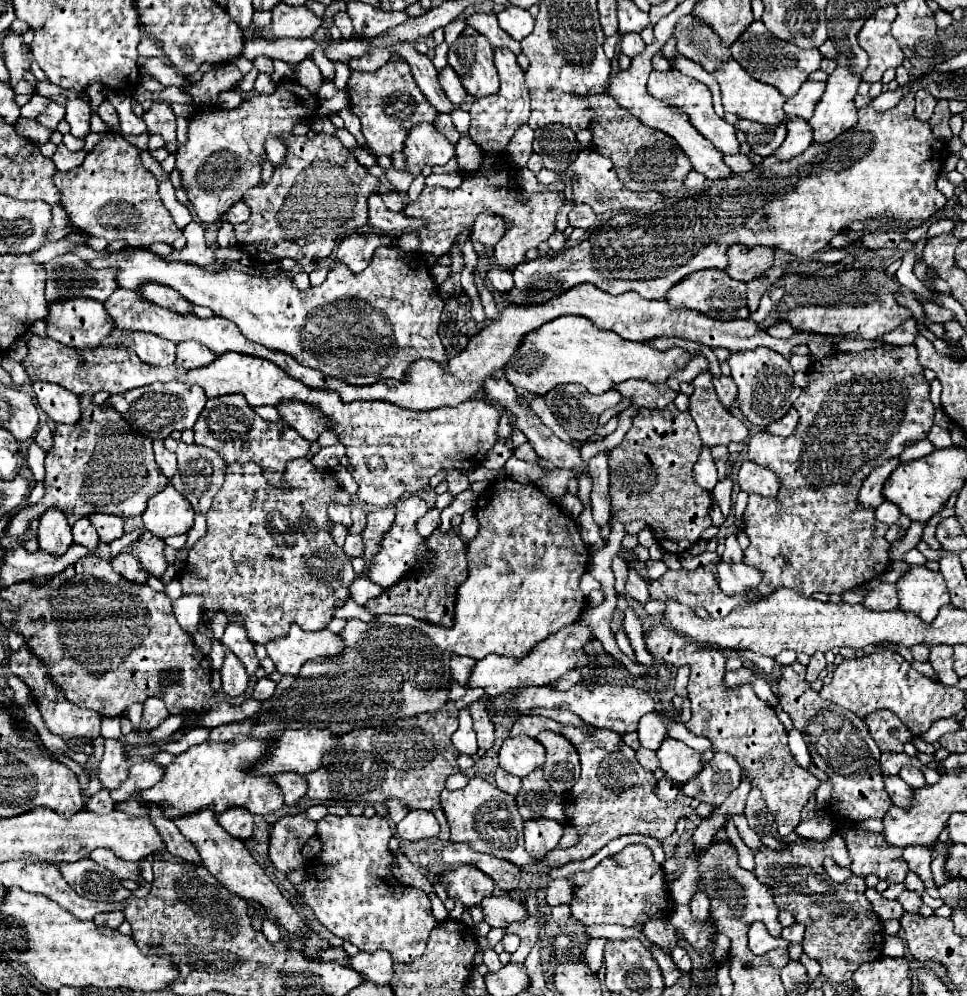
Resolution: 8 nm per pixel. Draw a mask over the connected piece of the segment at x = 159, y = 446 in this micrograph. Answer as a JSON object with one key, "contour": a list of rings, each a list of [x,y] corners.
{"contour":[[[156,440],[154,442],[154,454],[156,454],[156,464],[160,466],[160,470],[162,470],[162,474],[168,478],[168,480],[172,480],[172,476],[176,474],[176,454],[172,454],[172,452],[168,452],[166,448],[164,448],[164,444],[162,444],[162,440]]]}

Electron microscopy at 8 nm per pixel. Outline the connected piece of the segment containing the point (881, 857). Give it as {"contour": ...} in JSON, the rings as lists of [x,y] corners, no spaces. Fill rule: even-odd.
{"contour":[[[841,816],[836,817],[836,832],[844,836],[850,858],[852,858],[852,874],[866,876],[876,874],[888,882],[904,882],[908,864],[902,860],[902,848],[890,846],[882,834],[856,830]]]}

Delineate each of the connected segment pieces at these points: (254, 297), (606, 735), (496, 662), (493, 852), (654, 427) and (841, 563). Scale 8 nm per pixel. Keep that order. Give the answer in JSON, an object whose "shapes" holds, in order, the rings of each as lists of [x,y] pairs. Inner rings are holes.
{"shapes":[[[[380,246],[374,252],[368,268],[354,274],[348,266],[340,262],[328,272],[326,280],[320,286],[310,286],[306,290],[298,290],[290,276],[278,272],[270,278],[264,276],[250,276],[236,268],[228,268],[222,272],[208,272],[202,266],[188,264],[188,262],[168,262],[160,254],[150,252],[146,248],[122,248],[118,252],[108,254],[106,258],[94,258],[88,264],[96,270],[100,268],[114,268],[118,270],[118,286],[128,290],[140,290],[146,282],[164,284],[174,288],[180,296],[196,306],[208,306],[214,310],[216,316],[232,320],[240,332],[262,346],[272,350],[280,350],[284,354],[294,356],[296,362],[330,374],[346,384],[368,386],[384,378],[404,378],[408,366],[418,358],[432,358],[436,362],[446,362],[444,346],[438,338],[440,314],[444,310],[444,302],[440,300],[436,286],[430,278],[428,266],[424,260],[416,260],[414,254],[404,254],[398,246]]],[[[520,716],[510,736],[526,734],[536,738],[542,730],[554,730],[566,736],[580,754],[582,764],[582,782],[576,782],[572,788],[572,798],[564,800],[564,814],[568,824],[580,834],[580,840],[566,852],[562,848],[554,848],[550,854],[544,856],[540,862],[546,868],[558,868],[568,862],[586,860],[596,854],[602,846],[610,840],[624,836],[624,834],[646,834],[652,838],[668,838],[674,832],[678,818],[684,816],[684,808],[678,802],[662,802],[656,794],[656,778],[652,772],[646,772],[638,760],[636,752],[622,742],[622,736],[614,734],[612,730],[592,730],[582,732],[580,728],[560,726],[556,720],[544,716]],[[604,770],[604,778],[600,776]]],[[[574,622],[566,628],[562,628],[558,634],[552,634],[550,638],[542,640],[538,646],[534,646],[534,650],[522,658],[522,662],[514,662],[508,656],[498,656],[498,654],[488,654],[486,658],[478,660],[476,666],[472,668],[470,674],[470,682],[468,686],[480,686],[486,690],[488,698],[506,694],[506,692],[516,692],[522,686],[542,686],[542,684],[552,684],[554,680],[558,680],[560,676],[564,676],[570,670],[580,670],[580,672],[588,672],[592,668],[592,658],[590,654],[586,654],[584,646],[586,642],[592,642],[592,628],[580,622]]],[[[472,778],[462,790],[444,790],[440,794],[444,814],[450,824],[450,840],[452,842],[466,842],[476,852],[486,852],[490,856],[498,856],[504,860],[510,860],[516,866],[528,866],[532,864],[532,856],[524,850],[524,820],[518,814],[516,798],[498,790],[494,784]]],[[[676,404],[666,406],[666,410],[642,408],[624,440],[608,456],[614,518],[622,524],[644,520],[652,530],[662,526],[662,542],[658,544],[666,552],[680,554],[694,546],[702,532],[712,526],[712,494],[702,490],[692,476],[692,466],[700,452],[698,426],[688,410],[682,412]]],[[[896,346],[890,352],[882,348],[836,352],[818,360],[808,378],[808,386],[794,402],[800,414],[794,434],[780,438],[760,430],[750,436],[746,446],[748,460],[774,470],[782,482],[778,498],[750,494],[744,512],[744,532],[750,538],[750,546],[744,550],[744,564],[764,574],[762,584],[756,588],[758,596],[766,596],[774,588],[790,588],[806,598],[814,592],[840,594],[882,576],[890,566],[890,542],[884,538],[888,526],[876,518],[876,510],[858,502],[858,490],[874,468],[898,456],[908,442],[926,438],[934,424],[930,386],[924,378],[924,368],[918,364],[916,346]]]]}

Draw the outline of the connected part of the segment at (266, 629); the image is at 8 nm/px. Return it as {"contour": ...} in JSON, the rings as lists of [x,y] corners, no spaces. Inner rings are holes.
{"contour":[[[296,458],[296,460],[290,460],[288,466],[286,466],[286,474],[282,474],[284,482],[288,482],[288,486],[284,488],[274,488],[274,486],[268,486],[264,474],[262,474],[262,468],[254,462],[248,462],[248,464],[230,464],[226,466],[226,480],[224,480],[224,486],[220,488],[220,492],[214,496],[214,502],[212,502],[212,508],[208,510],[206,514],[206,526],[208,526],[208,532],[190,548],[190,554],[186,558],[186,564],[182,568],[182,574],[180,574],[180,580],[182,580],[182,590],[184,594],[202,594],[204,596],[204,602],[202,602],[202,620],[210,620],[210,616],[216,612],[216,610],[224,610],[226,614],[240,614],[242,616],[242,622],[248,630],[248,638],[252,642],[260,642],[260,644],[268,644],[272,638],[276,636],[282,636],[288,632],[290,624],[296,622],[302,630],[322,630],[326,628],[326,624],[330,622],[332,618],[332,610],[336,606],[342,606],[350,594],[348,594],[348,586],[350,582],[356,578],[354,570],[352,570],[352,564],[350,564],[350,558],[346,558],[346,554],[342,552],[342,548],[338,548],[330,536],[330,528],[332,528],[332,522],[328,520],[328,514],[326,514],[326,508],[330,502],[342,502],[342,504],[348,504],[350,502],[350,494],[344,492],[344,488],[336,482],[334,478],[334,470],[330,468],[316,468],[310,464],[308,458]]]}

